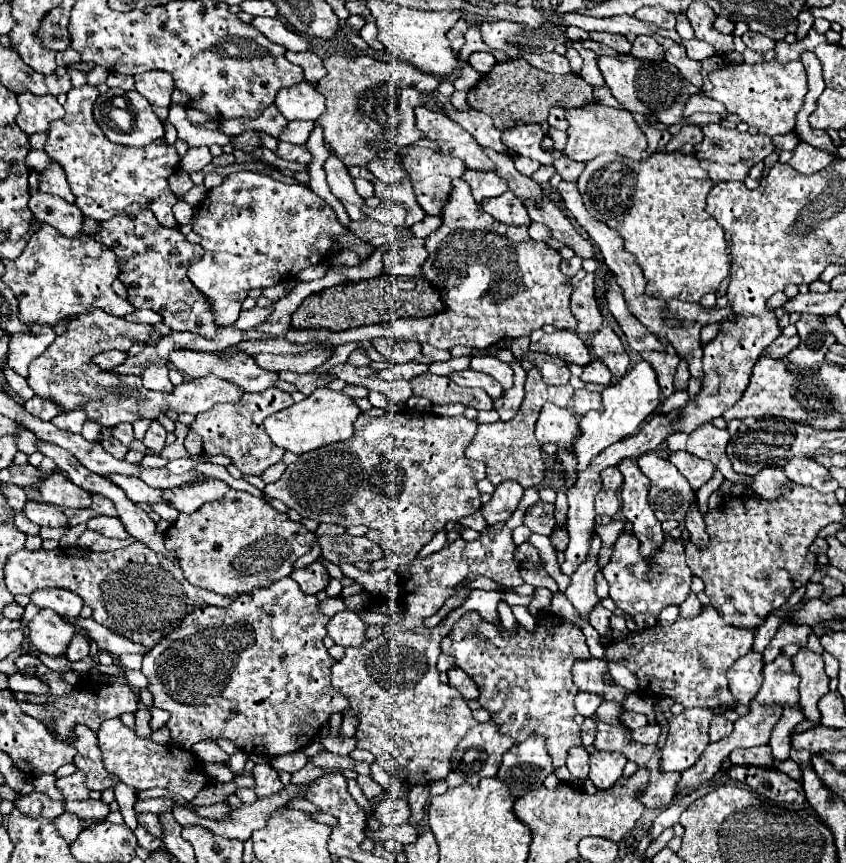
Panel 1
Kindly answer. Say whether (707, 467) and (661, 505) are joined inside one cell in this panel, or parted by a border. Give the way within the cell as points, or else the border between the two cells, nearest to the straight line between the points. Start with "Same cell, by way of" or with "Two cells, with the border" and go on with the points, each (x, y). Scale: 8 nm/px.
Two cells, with the border (669, 459), (680, 470), (680, 473), (684, 474), (687, 477), (688, 483), (690, 483), (692, 489), (695, 492)

